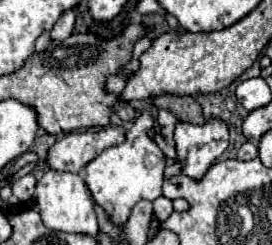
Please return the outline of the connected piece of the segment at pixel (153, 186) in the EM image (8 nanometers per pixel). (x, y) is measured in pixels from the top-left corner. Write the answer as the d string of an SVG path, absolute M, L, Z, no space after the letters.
M141 111L133 127L127 131L125 143L105 149L85 167L83 175L91 191L91 197L97 205L103 207L103 211L109 215L109 221L113 225L123 225L137 201L141 199L155 201L157 197L161 197L161 185L163 185L163 173L167 167L167 159L163 151L157 147L157 143L149 137L153 123L155 123L153 113Z

